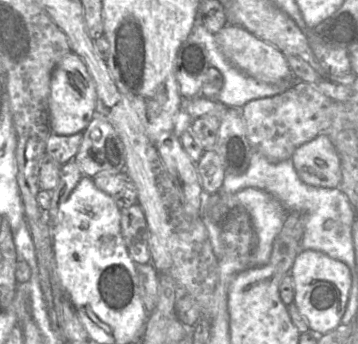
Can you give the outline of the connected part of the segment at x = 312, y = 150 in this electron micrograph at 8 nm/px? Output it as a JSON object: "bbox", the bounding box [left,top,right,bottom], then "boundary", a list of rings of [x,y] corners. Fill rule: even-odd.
{"bbox":[291,133,341,188],"boundary":[[[326,133],[300,145],[294,151],[291,160],[303,182],[326,188],[340,186],[341,159]]]}

